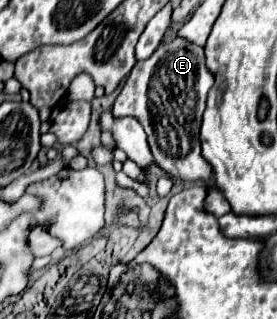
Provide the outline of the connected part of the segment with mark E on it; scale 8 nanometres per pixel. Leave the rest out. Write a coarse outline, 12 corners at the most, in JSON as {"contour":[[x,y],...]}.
{"contour":[[180,36],[132,68],[134,116],[172,178],[214,186],[200,120],[214,80]]}

